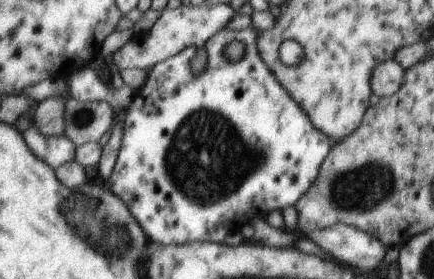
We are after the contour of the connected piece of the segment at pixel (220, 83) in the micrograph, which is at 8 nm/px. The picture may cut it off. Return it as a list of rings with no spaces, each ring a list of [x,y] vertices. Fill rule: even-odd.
[[[252,26],[240,31],[224,28],[205,43],[205,49],[207,50],[207,55],[209,55],[209,64],[205,73],[199,76],[192,74],[190,61],[196,53],[196,47],[188,46],[178,55],[163,62],[158,62],[148,74],[145,86],[135,93],[132,105],[126,111],[123,148],[110,182],[114,193],[117,193],[123,199],[123,202],[131,209],[134,217],[143,225],[146,233],[151,235],[151,241],[155,239],[161,245],[177,246],[191,244],[192,242],[222,243],[229,233],[237,233],[246,225],[247,221],[255,218],[256,215],[267,216],[275,210],[282,211],[288,206],[295,207],[297,202],[310,190],[311,185],[321,175],[325,156],[331,153],[333,143],[327,134],[322,133],[312,125],[309,117],[294,101],[293,95],[277,81],[277,75],[263,62],[261,55],[258,53],[257,38],[258,33]],[[234,42],[242,44],[244,48],[242,58],[235,62],[226,57],[227,47]]]

